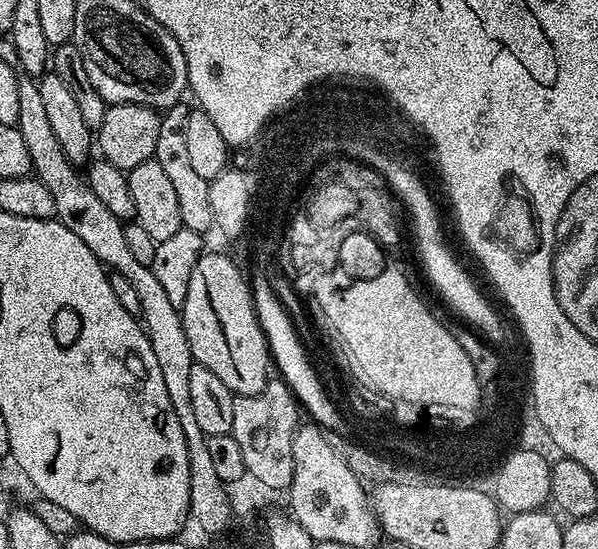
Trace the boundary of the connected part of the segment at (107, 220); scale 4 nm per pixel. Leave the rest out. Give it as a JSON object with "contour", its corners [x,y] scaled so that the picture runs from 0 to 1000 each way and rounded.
{"contour":[[[42,133],[32,135],[28,168],[33,171],[32,206],[28,230],[42,255],[42,270],[48,270],[48,291],[52,308],[82,342],[89,355],[89,379],[92,397],[122,430],[129,430],[142,443],[142,452],[162,466],[181,494],[196,495],[222,517],[236,545],[236,592],[246,605],[246,617],[256,634],[256,648],[263,648],[263,665],[269,668],[269,685],[276,690],[276,714],[283,714],[283,736],[289,736],[289,750],[296,750],[296,765],[309,791],[319,791],[326,783],[328,758],[323,750],[323,727],[316,721],[316,678],[329,663],[323,641],[316,634],[316,612],[309,612],[306,576],[301,559],[283,546],[276,525],[263,512],[263,503],[253,494],[251,485],[232,479],[216,459],[209,439],[207,406],[182,379],[176,379],[172,366],[164,361],[162,350],[144,328],[144,322],[109,284],[89,231],[82,228],[75,197],[69,177],[69,160],[64,148]]]}

